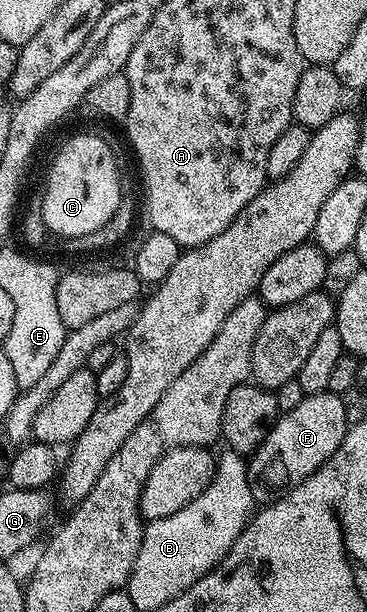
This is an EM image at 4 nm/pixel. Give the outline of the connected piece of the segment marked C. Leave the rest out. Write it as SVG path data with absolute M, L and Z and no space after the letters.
M96 132L74 135L56 155L51 155L41 208L49 231L61 234L60 238L65 240L102 228L118 208L119 170L118 158Z

